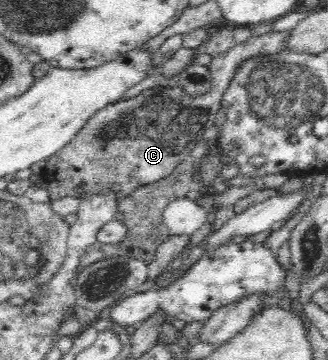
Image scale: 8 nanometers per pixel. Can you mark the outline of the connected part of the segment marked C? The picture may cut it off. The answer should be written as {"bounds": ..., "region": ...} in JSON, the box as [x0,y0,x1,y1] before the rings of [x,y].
{"bounds":[40,30,291,201],"region":[[[291,30],[251,36],[242,44],[215,56],[208,67],[212,76],[210,91],[202,95],[189,95],[175,82],[169,81],[169,85],[151,87],[138,96],[123,100],[123,106],[109,104],[99,118],[91,118],[77,137],[45,160],[40,176],[50,200],[80,199],[87,194],[110,190],[120,201],[136,188],[168,177],[177,166],[188,162],[195,144],[215,126],[217,111],[222,107],[223,94],[231,84],[233,74],[247,60],[282,52],[289,34]]]}

